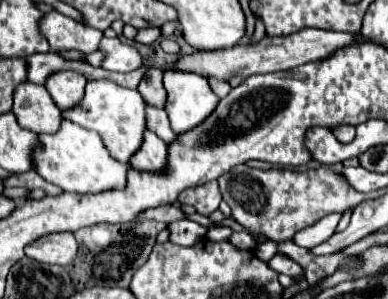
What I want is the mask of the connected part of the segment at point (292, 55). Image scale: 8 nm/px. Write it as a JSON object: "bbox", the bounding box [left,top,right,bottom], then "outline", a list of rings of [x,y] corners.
{"bbox":[172,29,356,81],"outline":[[[300,29],[288,37],[264,35],[258,43],[242,43],[224,51],[194,51],[190,55],[180,55],[178,63],[172,69],[192,71],[192,73],[198,73],[204,77],[216,77],[222,81],[228,81],[234,75],[240,75],[246,79],[250,75],[284,71],[284,69],[292,69],[292,67],[316,61],[316,59],[324,59],[332,55],[336,49],[350,45],[354,39],[356,37],[352,33],[338,33],[338,31],[326,31],[326,29]]]}

